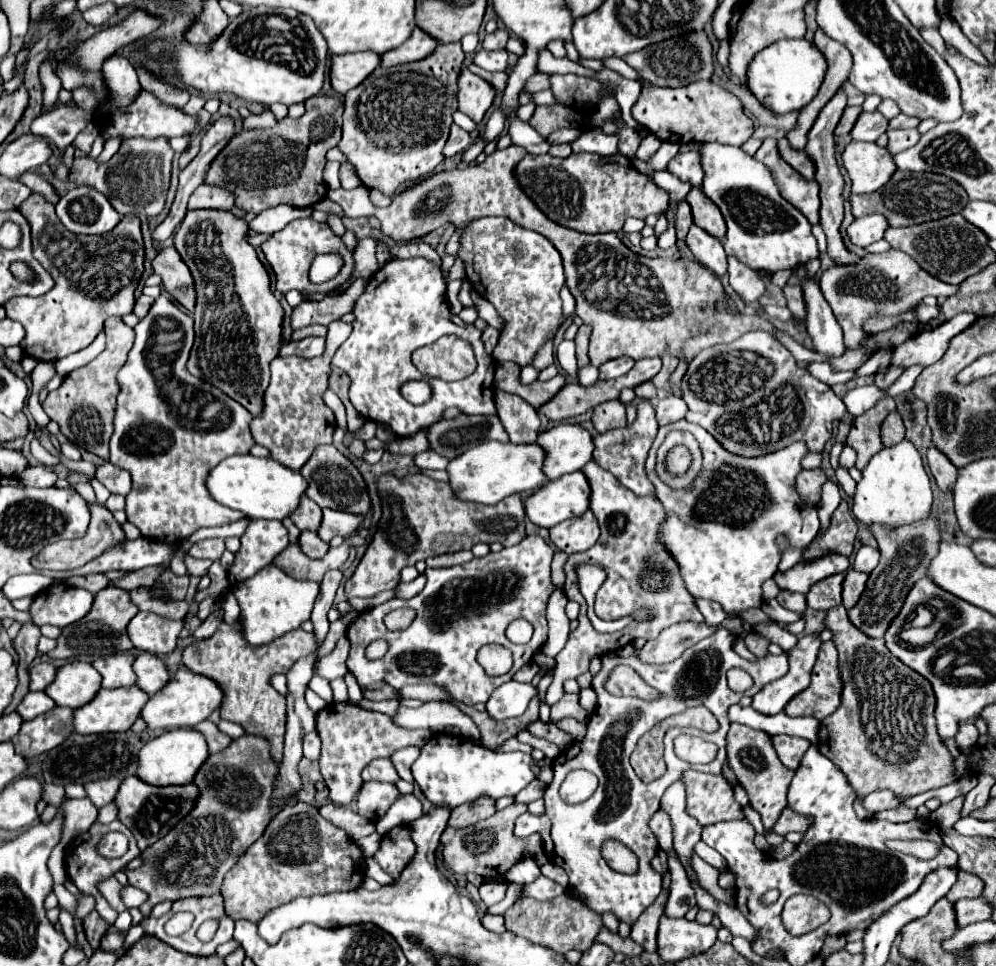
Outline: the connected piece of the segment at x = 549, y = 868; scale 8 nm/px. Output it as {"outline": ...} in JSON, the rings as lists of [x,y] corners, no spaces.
{"outline":[[[548,861],[548,863],[544,863],[544,865],[540,867],[540,873],[542,873],[544,877],[548,877],[548,879],[552,879],[552,881],[556,881],[556,883],[560,883],[562,887],[568,887],[568,879],[566,879],[566,871],[564,871],[562,867],[558,867],[558,865],[554,865],[552,861]]]}

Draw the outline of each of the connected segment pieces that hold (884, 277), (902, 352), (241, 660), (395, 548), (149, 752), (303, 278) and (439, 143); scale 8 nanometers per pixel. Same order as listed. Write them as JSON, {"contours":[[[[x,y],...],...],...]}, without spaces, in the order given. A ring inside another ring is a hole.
{"contours":[[[[890,249],[880,255],[866,255],[856,263],[832,265],[820,277],[820,289],[830,303],[836,319],[844,331],[846,349],[860,349],[864,341],[872,339],[864,331],[864,323],[872,317],[894,317],[916,307],[926,295],[946,299],[958,291],[958,287],[942,283],[928,275],[910,255]]],[[[958,313],[950,321],[942,323],[940,327],[932,331],[918,331],[910,339],[906,339],[902,345],[892,349],[892,359],[890,367],[902,367],[908,369],[912,365],[930,365],[938,361],[946,347],[948,341],[970,327],[976,321],[976,315],[972,313]]],[[[222,623],[218,631],[206,639],[188,645],[182,653],[184,665],[200,675],[206,675],[218,683],[224,691],[224,699],[220,705],[222,719],[234,721],[244,727],[246,733],[264,737],[270,743],[270,757],[280,763],[282,761],[282,735],[286,725],[286,697],[280,695],[272,685],[270,677],[274,673],[290,671],[296,659],[308,655],[314,649],[314,635],[302,629],[294,629],[272,643],[252,649],[244,639],[238,627],[230,627]]],[[[384,473],[378,479],[378,493],[382,501],[382,517],[362,561],[344,585],[348,599],[372,597],[380,591],[394,589],[404,567],[416,565],[428,557],[472,549],[476,543],[490,545],[500,541],[504,547],[510,547],[526,537],[526,515],[520,495],[510,495],[496,505],[466,503],[454,499],[452,491],[444,487],[444,481],[434,481],[420,473],[406,477]]],[[[172,729],[162,733],[160,737],[148,741],[138,753],[138,771],[136,777],[148,785],[168,787],[168,785],[186,785],[192,783],[196,771],[208,757],[206,741],[200,733],[192,729]]],[[[306,217],[306,219],[296,219],[292,223],[288,223],[282,231],[274,233],[268,241],[264,241],[260,245],[266,261],[270,263],[274,275],[276,275],[276,289],[280,293],[288,293],[290,289],[296,289],[296,291],[306,291],[306,293],[328,293],[330,289],[338,287],[338,285],[344,285],[346,281],[350,281],[352,277],[352,271],[354,271],[354,257],[352,257],[352,251],[344,245],[344,241],[334,235],[334,231],[328,227],[328,223],[318,223],[314,221],[312,217]],[[322,251],[338,251],[342,257],[344,257],[344,267],[340,271],[340,275],[336,279],[332,279],[330,283],[322,283],[322,285],[312,285],[308,281],[308,267],[314,259],[314,255],[322,253]]],[[[460,43],[438,45],[434,55],[428,55],[422,61],[404,63],[390,69],[378,67],[368,79],[344,95],[344,125],[338,149],[356,167],[366,189],[378,189],[392,197],[402,185],[428,177],[442,161],[442,147],[452,125],[452,111],[458,109],[456,79],[462,69],[462,61],[464,51]]]]}

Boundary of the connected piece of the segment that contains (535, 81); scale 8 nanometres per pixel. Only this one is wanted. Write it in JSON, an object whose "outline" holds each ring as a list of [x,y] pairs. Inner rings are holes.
{"outline":[[[536,73],[532,75],[526,85],[524,85],[524,91],[528,93],[536,93],[536,91],[546,91],[550,89],[550,75],[544,75],[544,73]]]}

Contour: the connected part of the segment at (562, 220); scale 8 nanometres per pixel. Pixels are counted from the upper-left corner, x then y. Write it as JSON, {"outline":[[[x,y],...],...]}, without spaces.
{"outline":[[[572,153],[566,159],[558,159],[552,155],[526,155],[516,167],[514,175],[518,179],[518,185],[526,195],[530,195],[540,211],[554,223],[580,231],[580,233],[610,233],[620,231],[624,221],[628,217],[644,219],[648,215],[658,215],[666,211],[668,207],[668,193],[660,187],[656,187],[646,175],[636,171],[632,161],[622,155],[594,155],[594,153]]]}

